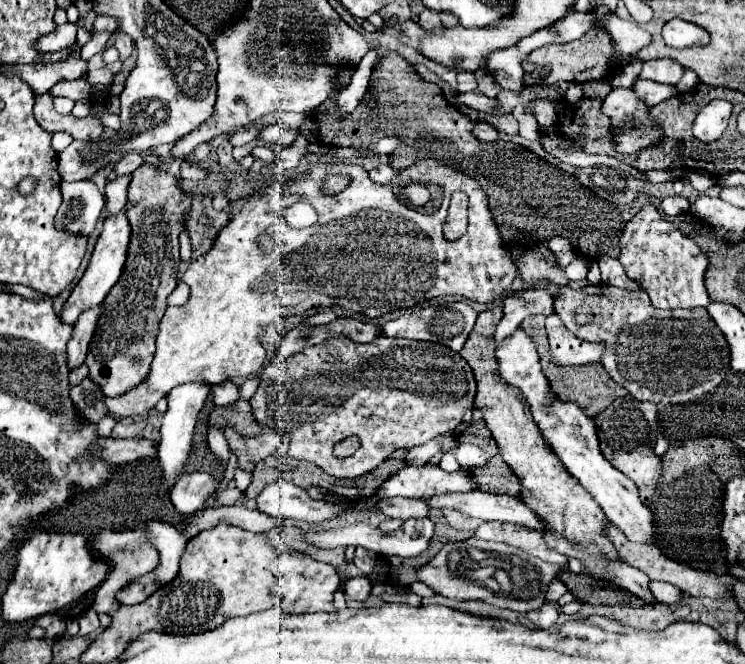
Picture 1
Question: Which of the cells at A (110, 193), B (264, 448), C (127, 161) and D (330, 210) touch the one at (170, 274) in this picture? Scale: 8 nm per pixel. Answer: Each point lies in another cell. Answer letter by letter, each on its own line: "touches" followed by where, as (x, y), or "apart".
A: touches (126, 192)
B: apart
C: touches (137, 168)
D: touches (151, 361)

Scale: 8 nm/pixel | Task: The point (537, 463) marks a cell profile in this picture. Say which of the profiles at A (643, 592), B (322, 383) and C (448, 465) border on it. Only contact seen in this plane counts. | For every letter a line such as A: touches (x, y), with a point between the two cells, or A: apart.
A: touches (607, 571)
B: touches (473, 376)
C: apart

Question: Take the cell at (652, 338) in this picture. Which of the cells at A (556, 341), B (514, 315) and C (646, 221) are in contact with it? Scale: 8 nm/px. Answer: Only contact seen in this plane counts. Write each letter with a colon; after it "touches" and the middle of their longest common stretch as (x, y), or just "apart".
A: touches (579, 337)
B: touches (552, 301)
C: touches (667, 309)

